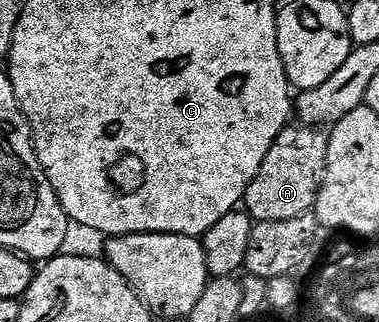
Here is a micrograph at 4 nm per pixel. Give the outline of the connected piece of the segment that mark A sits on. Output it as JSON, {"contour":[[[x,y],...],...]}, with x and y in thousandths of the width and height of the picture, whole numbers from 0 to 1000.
{"contour":[[[765,385],[715,447],[715,472],[683,509],[673,559],[652,571],[641,618],[644,661],[670,689],[704,683],[778,683],[778,671],[818,661],[834,643],[836,612],[858,556],[868,419],[831,391]]]}

